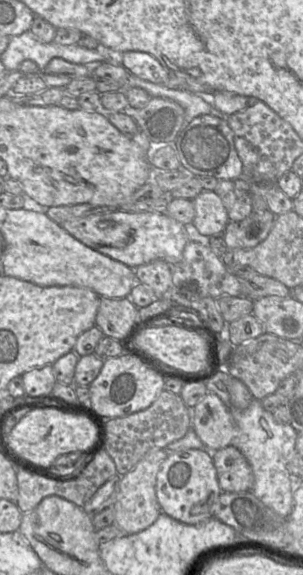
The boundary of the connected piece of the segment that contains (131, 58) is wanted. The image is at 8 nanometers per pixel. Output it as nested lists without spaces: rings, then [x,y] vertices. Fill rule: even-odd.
[[[140,51],[123,52],[124,68],[140,79],[157,84],[165,84],[168,72],[152,55]]]

